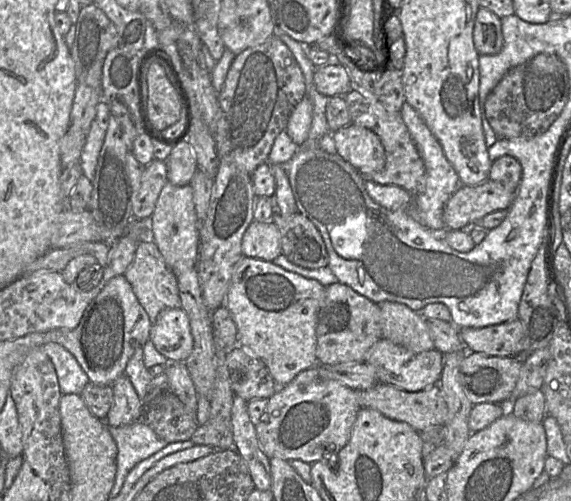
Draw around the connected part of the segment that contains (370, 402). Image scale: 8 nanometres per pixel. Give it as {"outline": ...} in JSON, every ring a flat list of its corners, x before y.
{"outline":[[378,383,370,389,357,391,362,408,379,411,389,419,405,422,417,432,421,432,433,425,444,425,448,407,439,386,433,385,418,392,408,392,392,385]]}

